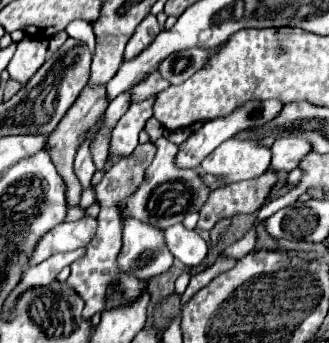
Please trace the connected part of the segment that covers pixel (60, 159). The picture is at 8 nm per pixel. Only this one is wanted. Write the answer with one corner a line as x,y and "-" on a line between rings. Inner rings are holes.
104,86
100,88
84,88
82,94
78,96
78,100
74,102
74,106
66,112
66,116
60,120
60,124
56,126
56,130
50,134
48,138
48,154
52,158
52,162
56,164
60,176
64,176
64,182
68,184
68,204
70,206
76,206
80,202
80,196
82,196
82,188
80,188
80,182
76,180
74,172
72,172
72,164
74,164
74,156
80,148
80,142
88,136
90,128
100,120
100,116
104,114
104,108
108,106
108,102
104,100

